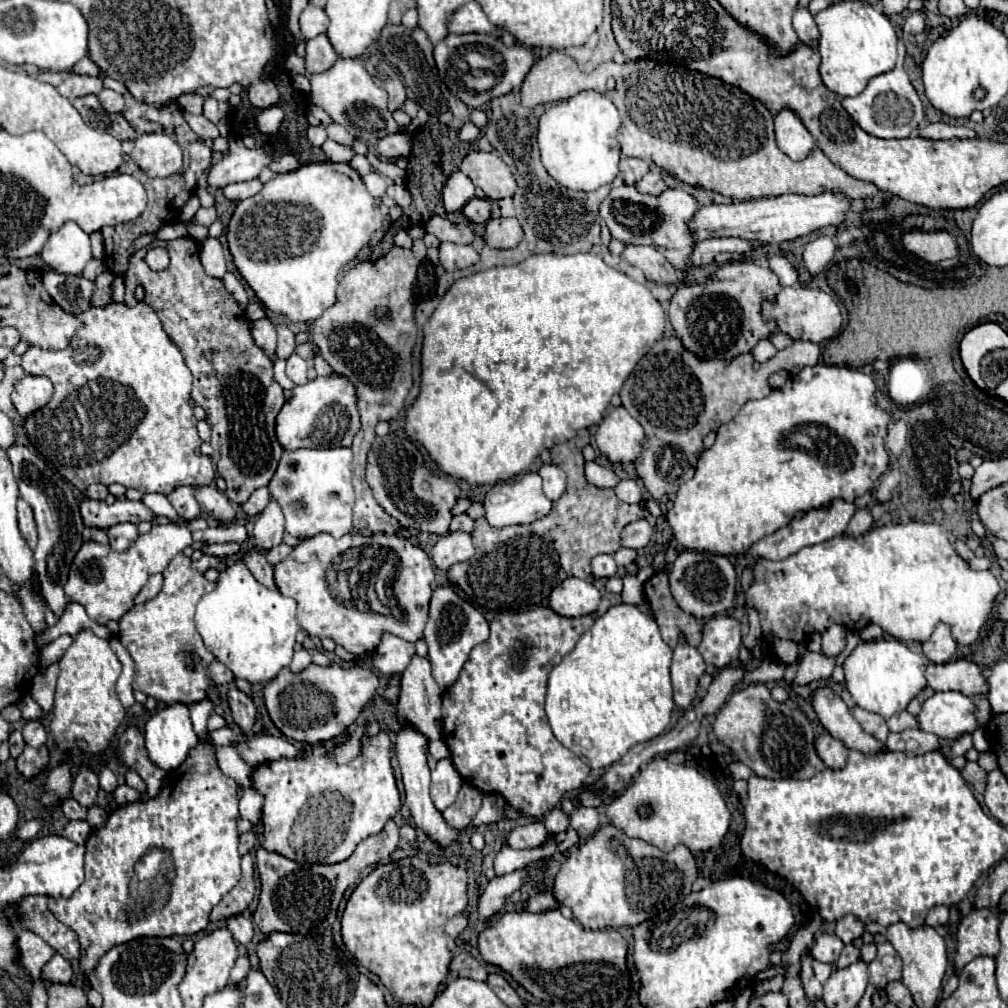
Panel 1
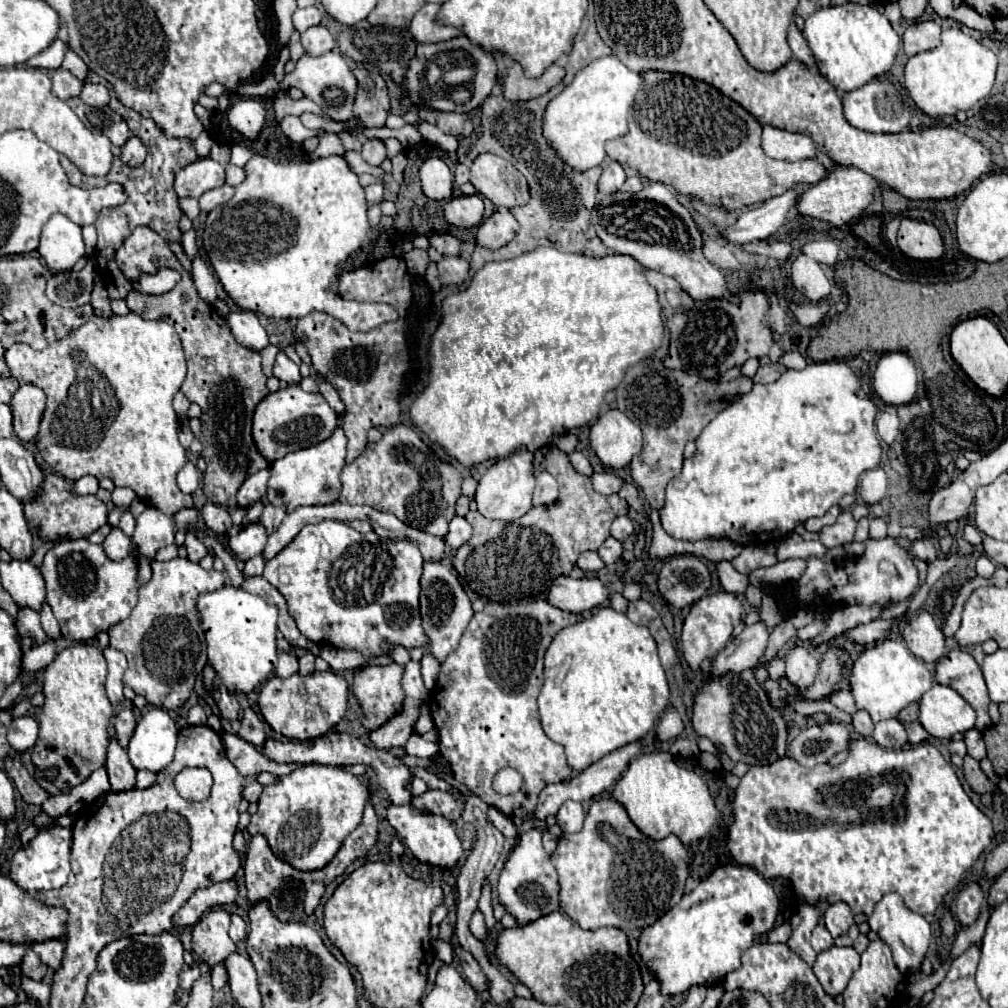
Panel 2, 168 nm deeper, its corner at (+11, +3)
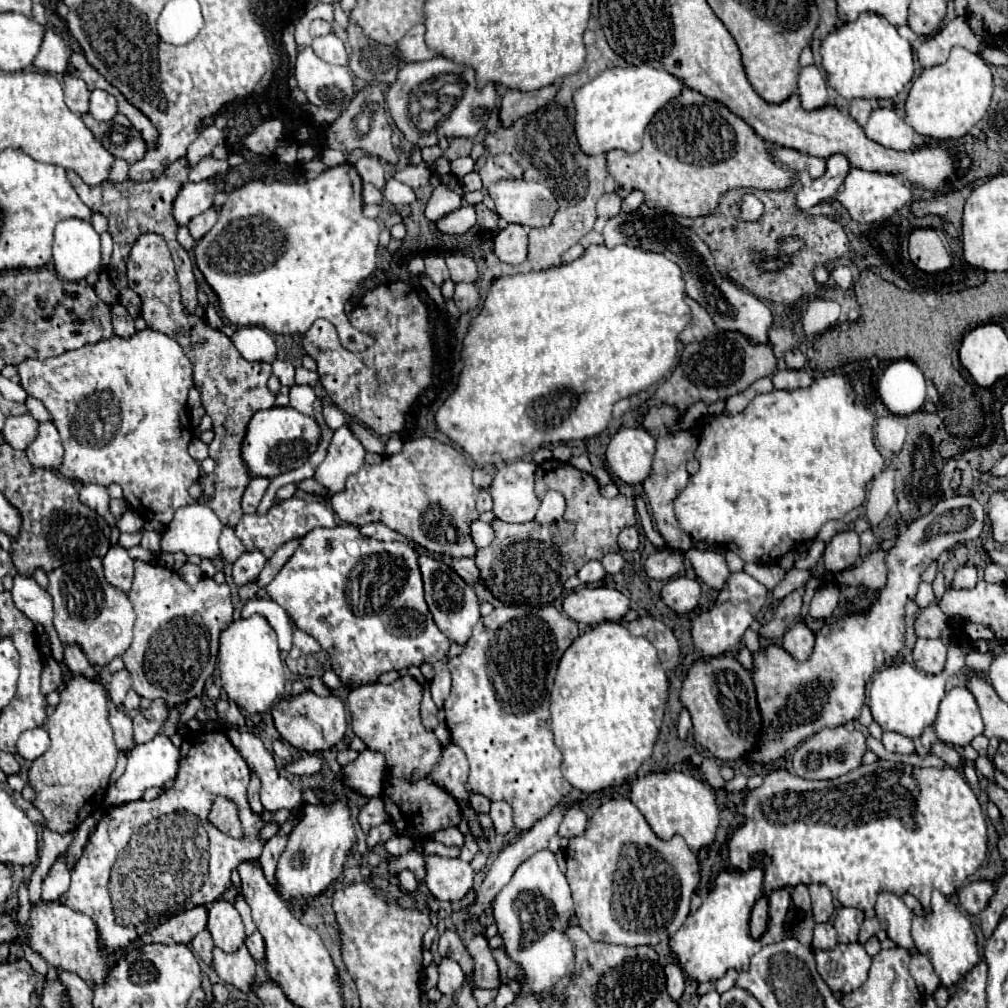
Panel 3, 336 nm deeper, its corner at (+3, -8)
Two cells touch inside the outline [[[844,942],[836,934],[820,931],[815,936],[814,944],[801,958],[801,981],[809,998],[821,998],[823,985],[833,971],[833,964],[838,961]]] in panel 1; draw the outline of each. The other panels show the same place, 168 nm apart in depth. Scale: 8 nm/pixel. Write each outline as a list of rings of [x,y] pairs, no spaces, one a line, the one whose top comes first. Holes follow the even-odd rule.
[[[822,930],[815,936],[814,944],[809,947],[808,952],[819,962],[834,964],[838,961],[844,945],[836,934],[831,935]]]
[[[806,951],[801,958],[801,981],[809,998],[821,998],[823,985],[833,971],[833,964],[817,961]]]

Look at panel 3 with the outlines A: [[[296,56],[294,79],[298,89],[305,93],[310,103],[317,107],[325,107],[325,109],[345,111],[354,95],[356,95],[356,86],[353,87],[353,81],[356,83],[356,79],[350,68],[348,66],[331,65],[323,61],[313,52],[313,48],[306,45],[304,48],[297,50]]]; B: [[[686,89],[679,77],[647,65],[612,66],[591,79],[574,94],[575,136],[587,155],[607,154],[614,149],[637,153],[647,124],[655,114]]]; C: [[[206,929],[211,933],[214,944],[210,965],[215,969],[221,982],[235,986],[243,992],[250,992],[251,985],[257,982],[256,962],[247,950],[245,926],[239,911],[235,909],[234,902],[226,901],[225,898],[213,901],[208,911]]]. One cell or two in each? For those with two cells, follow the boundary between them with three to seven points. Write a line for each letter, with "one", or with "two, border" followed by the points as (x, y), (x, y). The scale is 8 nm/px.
A: one
B: one
C: two, border (244, 944), (241, 944), (232, 952), (227, 952), (218, 946), (214, 946)

